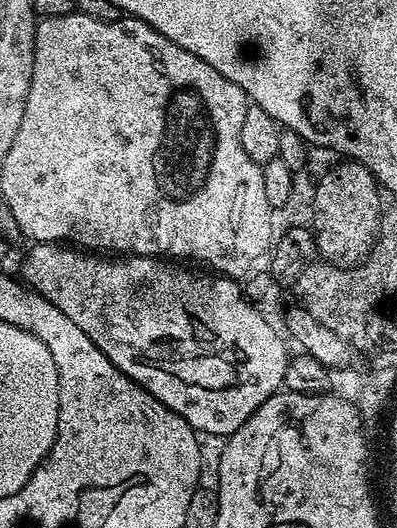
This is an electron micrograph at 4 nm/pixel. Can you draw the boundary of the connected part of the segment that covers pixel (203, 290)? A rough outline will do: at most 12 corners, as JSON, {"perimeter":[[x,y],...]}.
{"perimeter":[[39,241],[21,280],[199,435],[283,388],[235,278]]}

